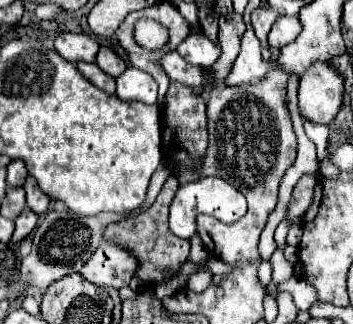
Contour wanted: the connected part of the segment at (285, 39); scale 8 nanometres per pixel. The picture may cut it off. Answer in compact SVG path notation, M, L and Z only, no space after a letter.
M293 16L293 18L279 18L273 24L271 32L269 32L269 38L267 38L269 48L281 48L281 46L293 42L297 38L297 34L299 34L297 16Z

